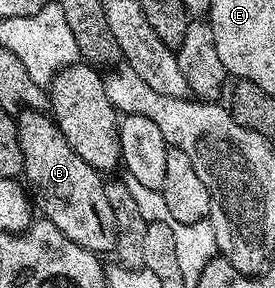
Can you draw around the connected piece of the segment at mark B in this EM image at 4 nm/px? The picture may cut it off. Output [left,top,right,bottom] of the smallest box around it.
[17,110,116,254]

